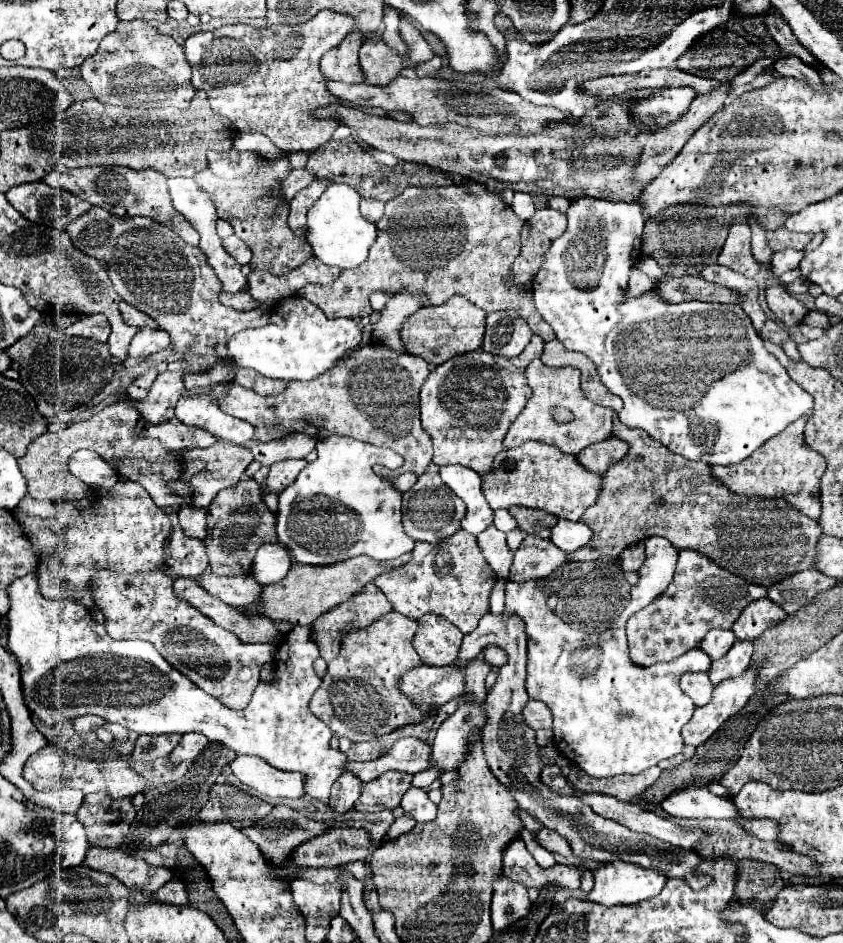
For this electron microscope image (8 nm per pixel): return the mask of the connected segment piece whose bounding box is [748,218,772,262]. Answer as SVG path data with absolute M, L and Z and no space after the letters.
M750 218L748 222L752 228L752 254L754 254L754 258L758 258L758 262L770 262L772 250L766 242L766 232L756 224L754 218Z

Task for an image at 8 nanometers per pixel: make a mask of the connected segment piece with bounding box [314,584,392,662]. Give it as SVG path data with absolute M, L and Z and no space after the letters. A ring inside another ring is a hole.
M368 584L356 598L350 598L348 602L342 602L336 610L330 610L324 614L324 618L318 618L314 622L314 630L320 642L320 656L330 662L340 654L340 638L346 628L356 628L362 630L376 620L380 620L384 614L392 610L388 598L384 592L380 592L374 584ZM332 632L336 634L332 638Z

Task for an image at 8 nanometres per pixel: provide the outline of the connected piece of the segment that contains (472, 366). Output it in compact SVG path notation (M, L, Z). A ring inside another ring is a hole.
M534 336L516 358L476 350L430 370L420 390L420 416L422 428L434 442L434 462L438 466L462 464L482 476L494 470L494 458L504 450L504 436L532 394L524 370L534 358L540 358L542 348L544 340Z

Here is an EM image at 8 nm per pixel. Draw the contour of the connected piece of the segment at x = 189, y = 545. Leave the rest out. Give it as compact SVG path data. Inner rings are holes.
M172 506L162 508L168 520L172 520L172 536L166 542L166 550L172 554L166 558L166 566L174 576L200 576L208 568L206 546L198 538L190 538L184 534L178 522L178 512ZM178 554L178 556L174 556Z

